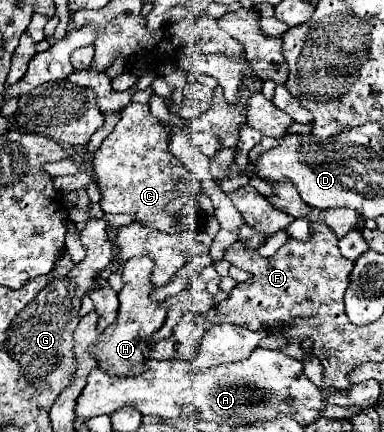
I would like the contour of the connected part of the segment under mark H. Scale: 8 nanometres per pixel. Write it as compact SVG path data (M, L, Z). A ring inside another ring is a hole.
M147 256L141 258L131 258L123 264L121 276L125 280L125 286L119 292L119 310L117 318L105 332L97 336L97 342L93 344L93 356L99 362L99 368L103 372L111 372L111 376L137 376L139 372L145 370L147 362L147 350L151 344L147 344L147 338L155 334L163 322L167 308L163 308L161 302L151 300L151 270L153 270L153 260Z

